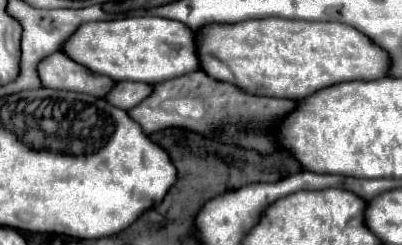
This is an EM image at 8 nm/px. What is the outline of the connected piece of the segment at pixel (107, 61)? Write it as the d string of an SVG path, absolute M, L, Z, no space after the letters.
M124 18L112 22L86 22L82 28L70 36L64 52L84 64L92 72L102 72L112 80L132 80L158 84L162 80L172 80L174 76L184 76L202 68L196 32L186 24L166 18Z

